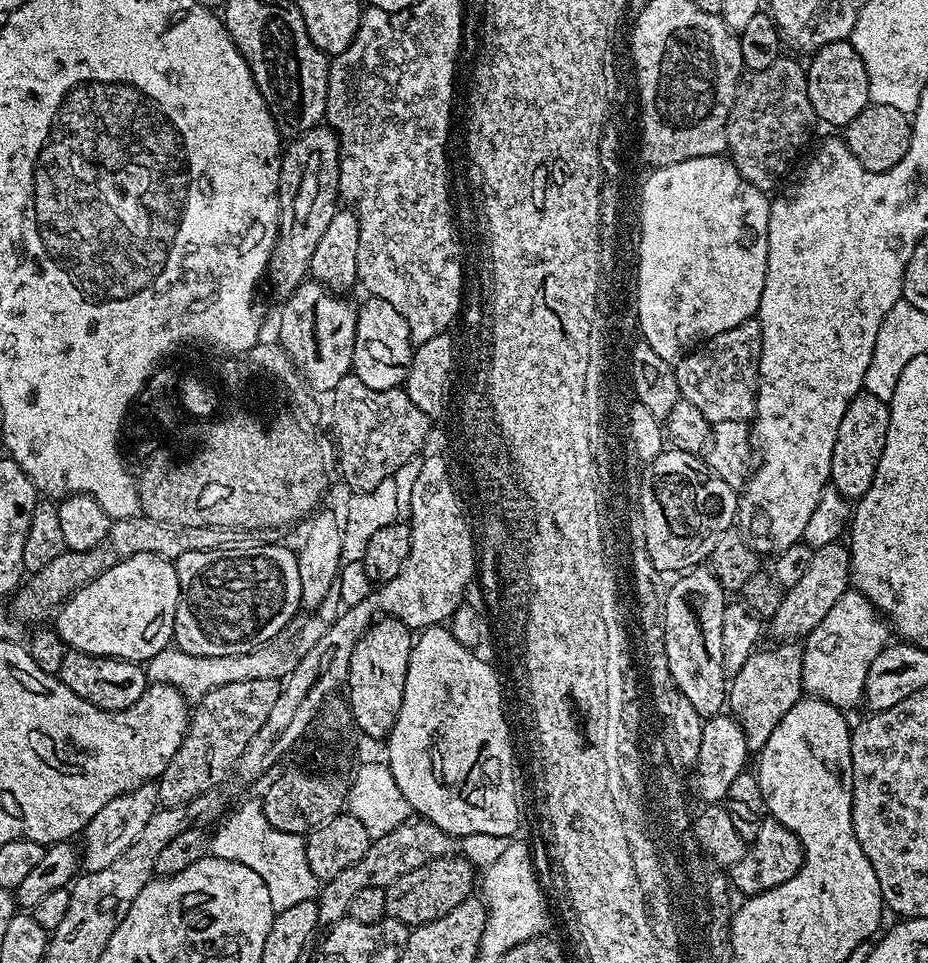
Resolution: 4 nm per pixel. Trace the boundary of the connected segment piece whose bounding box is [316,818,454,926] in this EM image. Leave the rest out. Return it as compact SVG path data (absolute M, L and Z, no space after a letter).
M423 818L417 821L409 820L394 828L392 832L373 839L369 843L366 854L358 862L346 867L337 877L323 883L316 900L319 906L318 920L322 926L331 926L345 919L351 899L358 894L358 891L372 888L385 889L406 872L412 872L436 858L446 857L453 851L453 837Z

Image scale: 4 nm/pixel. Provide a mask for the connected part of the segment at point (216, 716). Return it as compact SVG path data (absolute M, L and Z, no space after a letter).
M259 680L258 682L232 682L226 686L208 688L203 693L200 705L193 707L190 712L188 722L188 733L184 736L182 746L178 746L178 754L170 758L170 766L160 775L158 781L159 803L165 808L170 806L182 806L194 798L198 798L203 792L213 791L216 784L224 775L231 773L236 764L242 758L242 754L250 746L250 738L262 730L266 722L266 717L270 714L270 709L274 707L274 702L278 702L278 694L281 685L275 680Z

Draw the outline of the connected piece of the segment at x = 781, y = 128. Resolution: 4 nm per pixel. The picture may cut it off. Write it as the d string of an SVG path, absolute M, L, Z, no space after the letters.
M779 58L766 69L748 70L741 75L728 119L727 155L746 182L769 190L791 170L796 155L812 136L812 124L816 123L807 93L805 65Z

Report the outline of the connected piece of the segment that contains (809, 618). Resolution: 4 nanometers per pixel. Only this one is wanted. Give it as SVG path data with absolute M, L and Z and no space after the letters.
M837 542L815 549L810 570L806 570L806 575L798 581L798 586L783 593L781 605L770 619L772 632L776 635L777 641L796 642L807 637L808 633L814 630L814 626L818 626L818 622L822 622L822 618L830 614L834 602L838 602L838 598L842 598L842 594L849 591L852 579L852 554L845 545L844 548L842 545L843 543Z

